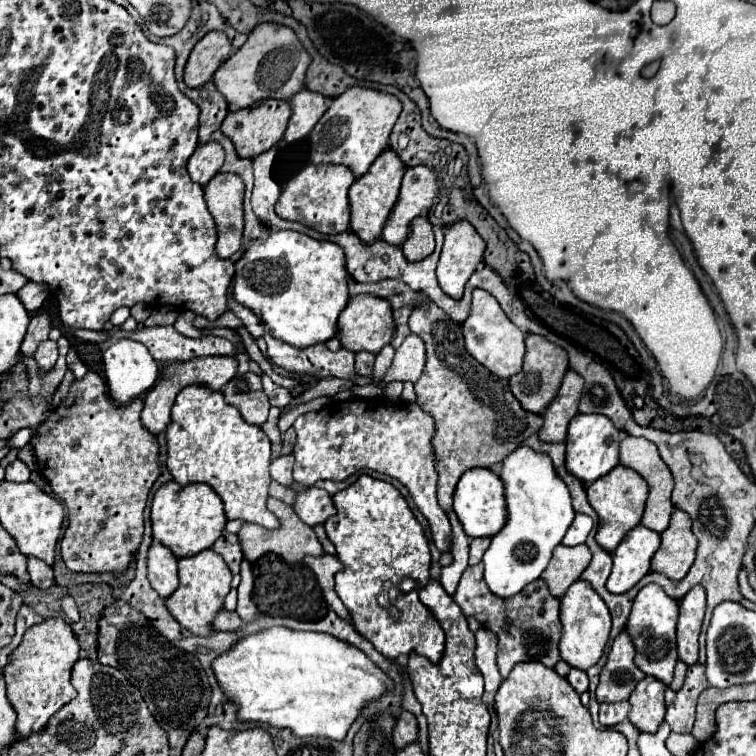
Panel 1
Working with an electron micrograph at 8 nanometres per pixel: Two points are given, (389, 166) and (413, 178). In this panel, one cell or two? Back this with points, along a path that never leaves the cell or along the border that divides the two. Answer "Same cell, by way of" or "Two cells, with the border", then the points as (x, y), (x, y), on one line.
Two cells, with the border (382, 238), (384, 225), (398, 200), (401, 182), (407, 166)

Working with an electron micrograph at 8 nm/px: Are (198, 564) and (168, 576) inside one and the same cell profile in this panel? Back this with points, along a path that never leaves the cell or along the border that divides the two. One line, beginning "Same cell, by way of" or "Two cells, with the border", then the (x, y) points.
Two cells, with the border (165, 600), (168, 599), (168, 597), (171, 597), (174, 591), (178, 590), (179, 558)

